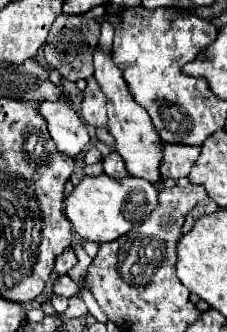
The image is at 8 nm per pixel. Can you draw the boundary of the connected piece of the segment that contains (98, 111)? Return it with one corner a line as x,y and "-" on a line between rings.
94,76
86,78
88,86
84,90
84,100
82,100
82,118
84,122
92,126
106,126
106,96
102,94
98,82

